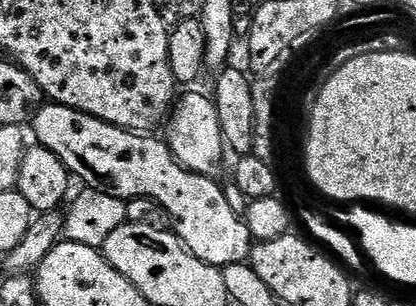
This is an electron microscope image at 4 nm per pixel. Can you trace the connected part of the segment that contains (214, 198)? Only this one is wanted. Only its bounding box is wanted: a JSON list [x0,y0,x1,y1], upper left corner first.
[31,102,255,269]

